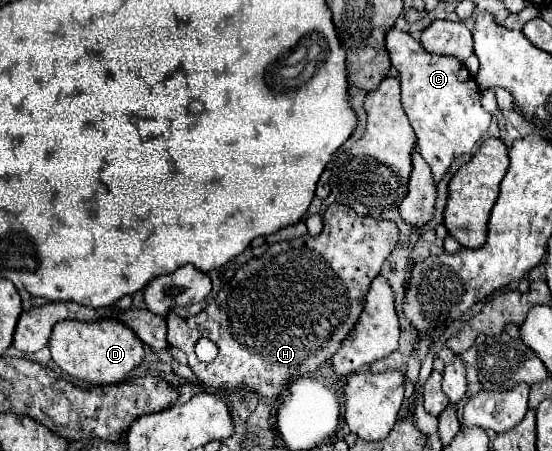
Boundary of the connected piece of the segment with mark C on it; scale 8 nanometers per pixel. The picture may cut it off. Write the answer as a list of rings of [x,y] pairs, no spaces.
[[[392,27],[386,31],[386,49],[392,65],[400,73],[402,109],[418,137],[418,149],[432,169],[434,183],[440,183],[452,161],[462,153],[470,153],[476,141],[488,131],[490,113],[480,105],[480,89],[468,69],[456,57],[428,53],[420,41]]]

